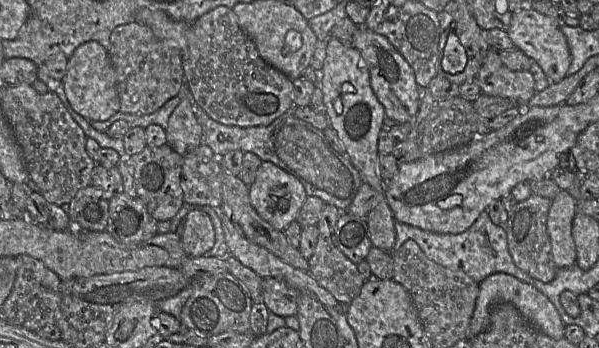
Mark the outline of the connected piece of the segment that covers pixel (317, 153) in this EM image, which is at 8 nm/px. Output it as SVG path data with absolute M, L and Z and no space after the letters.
M194 100L192 105L195 107L197 120L203 128L203 143L208 145L220 158L228 152L235 150L254 153L262 162L271 162L287 173L297 177L304 185L308 196L319 197L326 204L337 207L341 212L346 212L358 189L364 183L361 173L354 167L349 158L335 149L335 145L325 136L322 130L296 118L293 114L293 109L276 118L268 126L239 127L224 125L215 121Z

